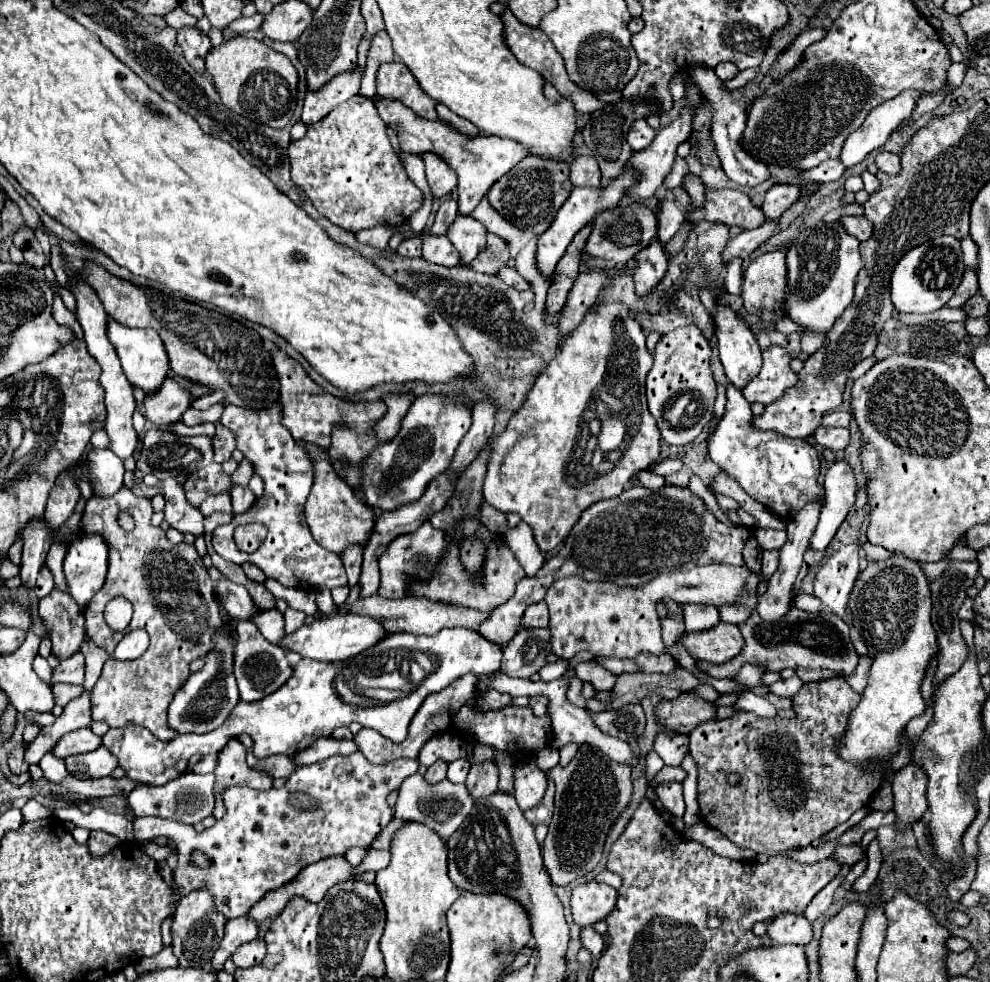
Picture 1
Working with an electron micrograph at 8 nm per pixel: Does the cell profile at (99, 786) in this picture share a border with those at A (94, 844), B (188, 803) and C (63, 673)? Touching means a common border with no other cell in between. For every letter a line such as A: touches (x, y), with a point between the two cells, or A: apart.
A: apart
B: touches (133, 789)
C: apart

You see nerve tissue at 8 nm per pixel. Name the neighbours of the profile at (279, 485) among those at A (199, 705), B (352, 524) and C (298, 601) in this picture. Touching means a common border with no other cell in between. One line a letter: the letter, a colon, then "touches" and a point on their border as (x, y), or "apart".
A: apart
B: touches (304, 506)
C: touches (289, 587)

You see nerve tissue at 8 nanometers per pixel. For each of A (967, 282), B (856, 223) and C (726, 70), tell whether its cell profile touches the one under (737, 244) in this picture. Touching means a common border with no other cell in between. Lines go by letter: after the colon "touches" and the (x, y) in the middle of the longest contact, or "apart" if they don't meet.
A: apart
B: apart
C: apart

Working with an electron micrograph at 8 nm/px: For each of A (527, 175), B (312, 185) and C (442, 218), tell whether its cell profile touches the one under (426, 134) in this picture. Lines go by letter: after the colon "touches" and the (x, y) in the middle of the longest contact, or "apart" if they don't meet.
A: touches (506, 172)
B: touches (377, 112)
C: touches (457, 204)

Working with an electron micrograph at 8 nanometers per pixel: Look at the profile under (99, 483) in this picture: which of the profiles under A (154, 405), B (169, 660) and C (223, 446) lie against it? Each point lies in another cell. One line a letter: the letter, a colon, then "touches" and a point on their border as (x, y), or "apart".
A: apart
B: touches (110, 496)
C: apart

